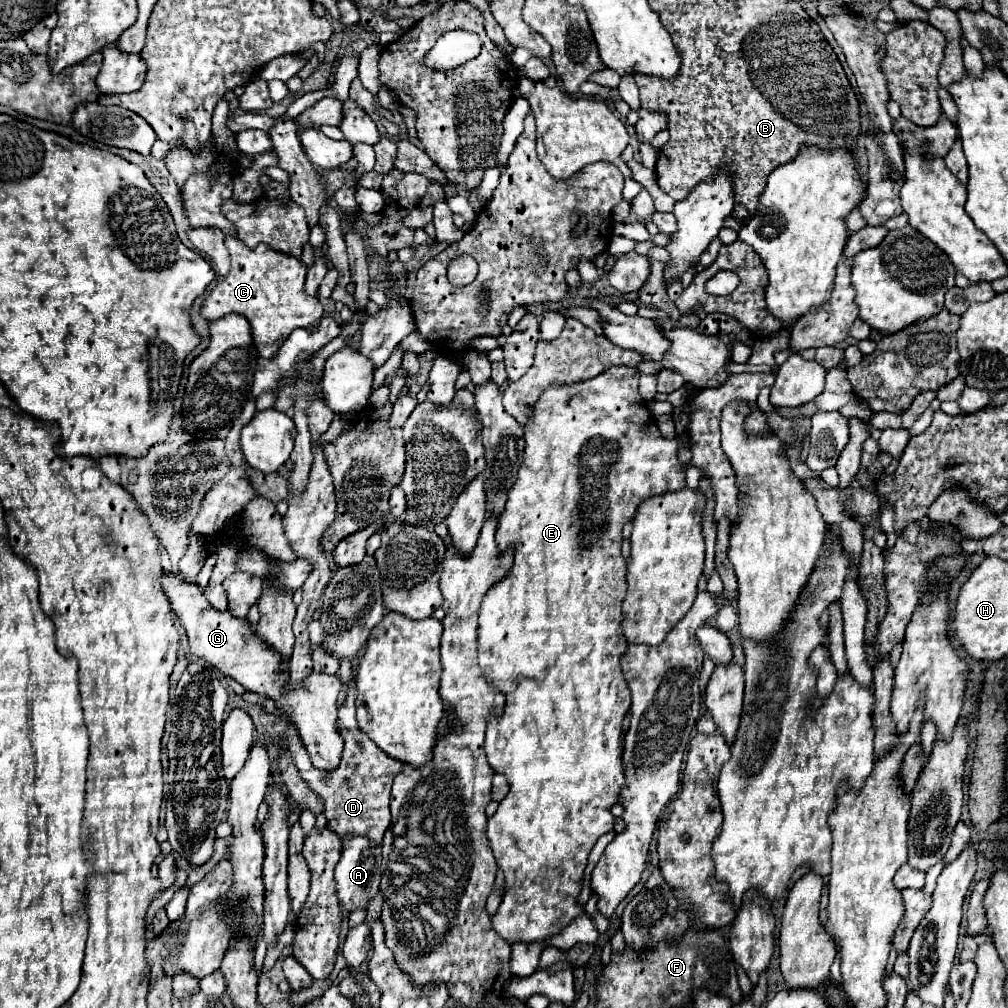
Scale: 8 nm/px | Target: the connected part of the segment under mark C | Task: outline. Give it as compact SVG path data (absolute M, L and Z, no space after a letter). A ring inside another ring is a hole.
M227 237L225 247L231 255L231 271L223 277L211 295L205 299L201 315L205 319L221 319L229 313L241 313L249 319L253 339L261 357L271 359L283 345L283 339L297 327L311 327L323 315L323 305L317 297L303 291L307 267L301 259L279 253L269 245L257 245L249 249L237 237Z

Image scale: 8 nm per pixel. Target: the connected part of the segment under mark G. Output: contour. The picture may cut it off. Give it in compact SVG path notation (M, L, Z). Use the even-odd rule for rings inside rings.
M163 575L163 589L173 605L175 615L187 631L191 653L203 659L205 663L217 667L223 675L233 677L247 691L273 699L285 721L291 721L295 725L301 743L311 757L313 767L321 771L337 769L343 753L343 739L335 729L337 697L341 691L339 677L311 673L307 675L307 679L303 679L299 687L293 689L289 683L287 663L283 663L283 657L255 635L255 629L249 625L247 619L237 619L231 615L231 611L215 611L207 603L201 589L197 585L185 583L179 575Z

